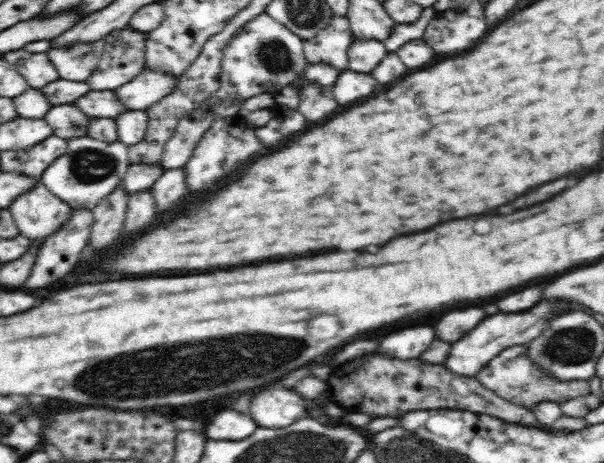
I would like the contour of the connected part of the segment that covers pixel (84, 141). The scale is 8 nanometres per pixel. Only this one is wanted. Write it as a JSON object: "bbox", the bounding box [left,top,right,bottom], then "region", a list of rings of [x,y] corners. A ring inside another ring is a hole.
{"bbox":[41,136,129,209],"region":[[[87,136],[71,138],[67,150],[43,171],[41,182],[55,196],[70,204],[74,209],[95,208],[95,205],[111,194],[122,182],[129,168],[129,147],[117,140],[103,142]]]}

